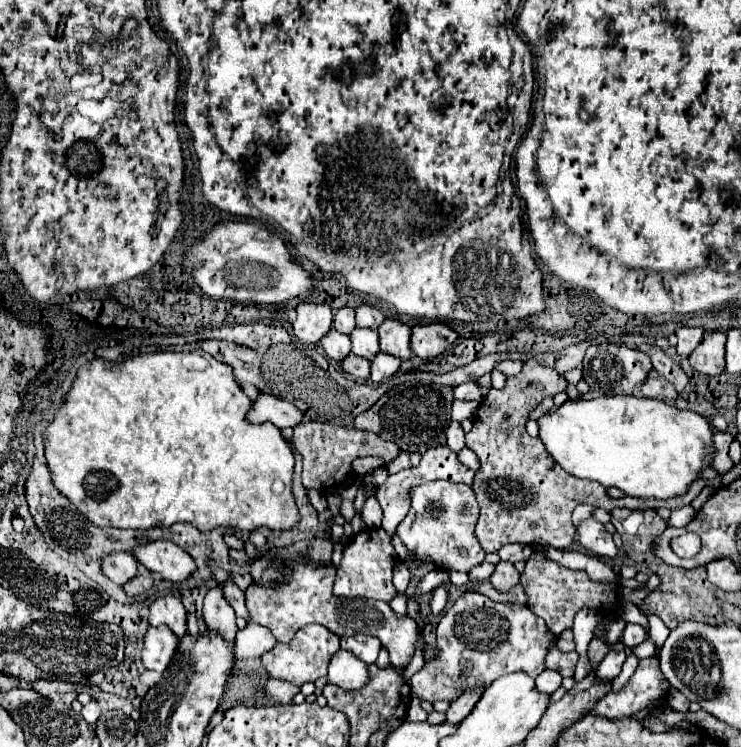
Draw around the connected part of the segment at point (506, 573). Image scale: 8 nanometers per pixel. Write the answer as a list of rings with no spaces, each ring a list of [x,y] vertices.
[[[499,562],[495,566],[495,572],[491,574],[491,584],[499,592],[507,592],[511,586],[519,584],[519,572],[515,570],[515,566],[511,562]]]

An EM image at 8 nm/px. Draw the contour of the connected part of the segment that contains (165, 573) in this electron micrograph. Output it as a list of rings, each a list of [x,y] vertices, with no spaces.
[[[157,540],[143,546],[135,546],[131,554],[147,570],[157,572],[163,580],[171,580],[171,582],[181,582],[189,578],[191,572],[197,568],[193,558],[169,540]]]

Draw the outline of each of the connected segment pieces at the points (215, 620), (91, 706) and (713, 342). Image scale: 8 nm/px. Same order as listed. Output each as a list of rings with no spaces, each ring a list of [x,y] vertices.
[[[221,586],[211,588],[205,594],[205,604],[203,604],[203,618],[207,622],[207,628],[217,630],[225,640],[233,642],[237,624],[235,624],[235,610],[229,606],[229,602],[223,596]]]
[[[93,700],[93,702],[89,702],[87,706],[83,706],[83,710],[81,710],[81,716],[91,724],[91,726],[95,726],[95,722],[97,722],[97,718],[101,716],[101,708],[99,708],[99,704]]]
[[[705,332],[701,344],[689,354],[691,366],[707,376],[717,376],[725,370],[725,334]]]

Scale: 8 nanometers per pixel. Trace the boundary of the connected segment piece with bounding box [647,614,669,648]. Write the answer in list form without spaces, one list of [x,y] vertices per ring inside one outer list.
[[[647,616],[649,618],[649,624],[651,624],[651,632],[649,632],[649,638],[661,648],[663,646],[663,642],[667,640],[667,636],[669,636],[669,628],[657,618],[657,616]]]

